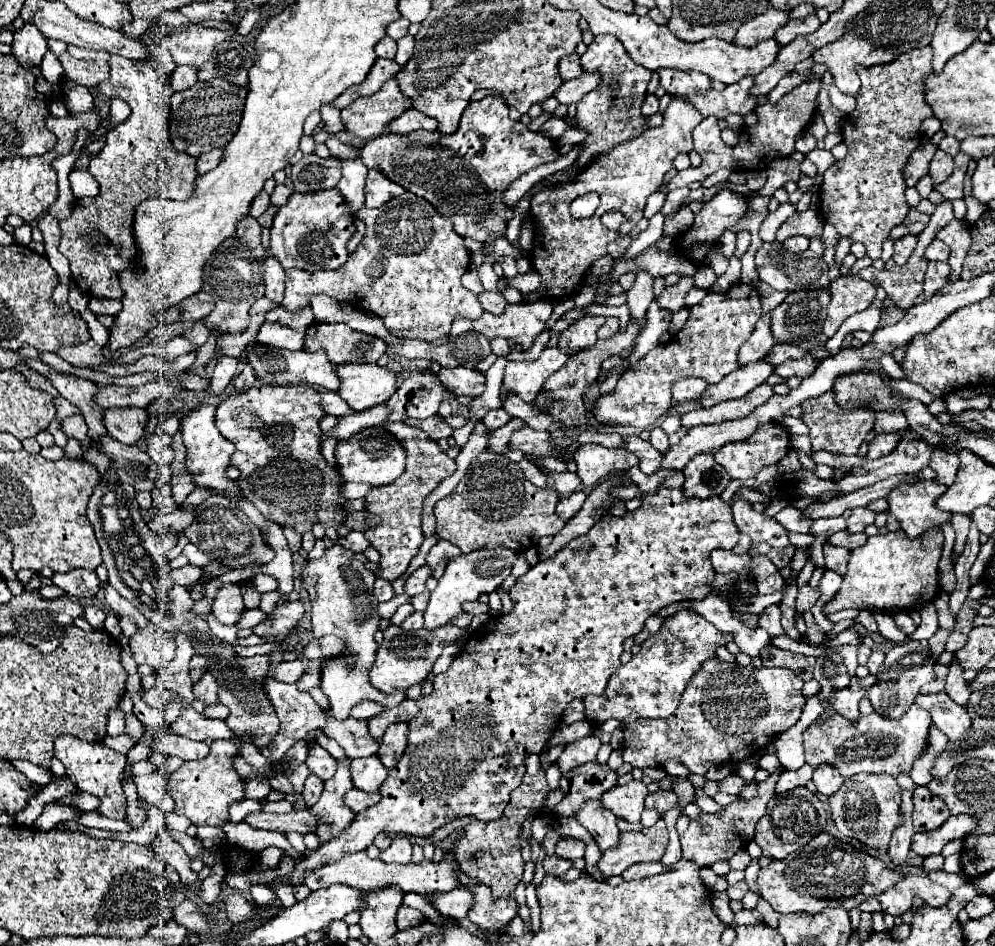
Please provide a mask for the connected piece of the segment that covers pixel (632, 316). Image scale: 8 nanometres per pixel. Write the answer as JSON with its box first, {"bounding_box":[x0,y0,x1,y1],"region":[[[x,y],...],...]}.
{"bounding_box":[627,272,653,322],"region":[[[639,272],[633,288],[627,292],[629,320],[633,322],[643,320],[651,302],[653,302],[653,278],[647,272]]]}

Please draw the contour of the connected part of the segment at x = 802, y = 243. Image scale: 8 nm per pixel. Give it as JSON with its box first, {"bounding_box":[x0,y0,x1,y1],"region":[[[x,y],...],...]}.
{"bounding_box":[783,236,809,254],"region":[[[793,236],[793,238],[787,238],[783,242],[783,248],[793,252],[793,254],[801,254],[801,252],[805,252],[809,248],[809,240],[805,236]]]}

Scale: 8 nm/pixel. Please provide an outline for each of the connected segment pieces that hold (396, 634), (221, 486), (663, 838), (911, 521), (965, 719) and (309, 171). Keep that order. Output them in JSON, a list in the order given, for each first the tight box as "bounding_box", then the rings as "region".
[{"bounding_box":[369,624,467,694],"region":[[[447,624],[435,632],[427,632],[427,630],[419,630],[419,632],[405,632],[401,630],[399,626],[389,626],[383,630],[383,644],[379,646],[377,650],[377,658],[375,658],[375,664],[369,672],[369,678],[371,678],[371,684],[385,692],[385,694],[393,694],[395,690],[403,690],[407,692],[413,684],[419,684],[427,678],[427,674],[431,672],[435,660],[441,656],[443,648],[453,642],[453,640],[459,640],[463,636],[467,636],[467,630],[465,628],[457,628],[453,624]]]},{"bounding_box":[179,402,239,496],"region":[[[199,402],[195,408],[183,412],[181,416],[181,426],[179,426],[183,444],[187,448],[185,456],[185,466],[193,474],[193,480],[197,486],[213,488],[217,494],[229,494],[229,496],[239,496],[239,486],[235,480],[229,480],[225,476],[225,468],[229,466],[229,456],[233,454],[233,442],[229,442],[225,436],[215,426],[215,406]]]},{"bounding_box":[599,818,669,876],"region":[[[663,818],[639,832],[623,832],[621,846],[617,850],[603,852],[599,870],[603,876],[615,876],[623,874],[627,866],[635,862],[657,862],[663,856],[667,842],[669,834]]]},{"bounding_box":[889,480,951,538],"region":[[[923,480],[913,486],[899,484],[889,492],[889,514],[899,520],[907,538],[921,538],[927,530],[939,528],[951,520],[951,514],[935,506],[935,500],[945,494],[945,490],[943,484]]]},{"bounding_box":[915,692,971,742],"region":[[[945,692],[937,694],[919,694],[915,698],[915,704],[921,708],[927,708],[931,712],[933,724],[951,740],[957,742],[961,740],[969,728],[971,728],[971,718],[967,710],[959,704],[955,704]]]},{"bounding_box":[291,154,341,192],"region":[[[317,154],[303,156],[291,166],[291,180],[297,192],[333,190],[341,178],[341,160],[335,156],[319,158]]]}]

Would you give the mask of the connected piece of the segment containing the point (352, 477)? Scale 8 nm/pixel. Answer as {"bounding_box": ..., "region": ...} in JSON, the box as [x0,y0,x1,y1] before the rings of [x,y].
{"bounding_box":[335,426,405,486],"region":[[[373,426],[359,430],[349,440],[343,440],[335,448],[335,458],[339,464],[339,470],[347,482],[363,482],[371,486],[385,486],[399,478],[399,474],[405,470],[405,448],[399,444],[399,440],[387,432],[383,426]]]}

